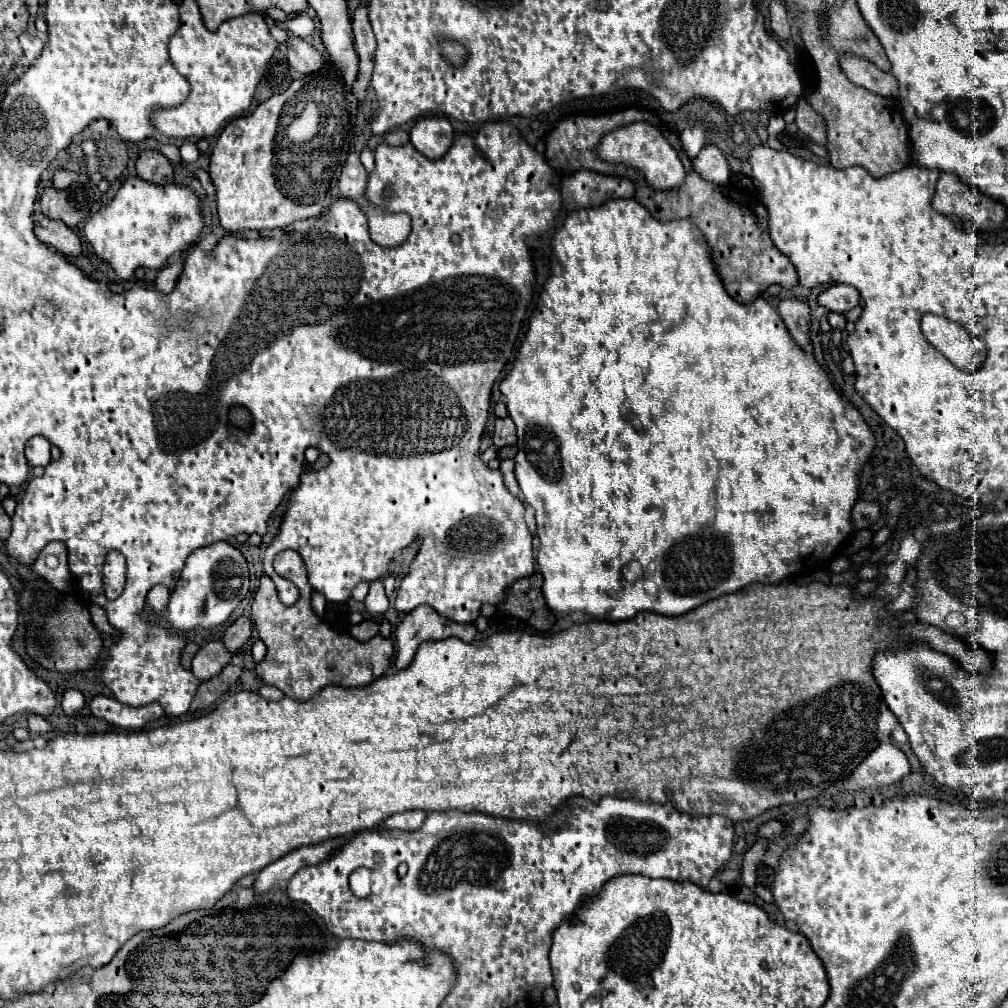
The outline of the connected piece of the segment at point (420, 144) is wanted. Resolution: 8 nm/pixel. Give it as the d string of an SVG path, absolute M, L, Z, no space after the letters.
M445 117L419 119L411 129L411 143L429 159L441 159L453 143L453 127Z

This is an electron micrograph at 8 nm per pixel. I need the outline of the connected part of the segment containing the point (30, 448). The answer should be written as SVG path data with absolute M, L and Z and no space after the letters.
M33 437L27 441L25 445L25 457L29 461L29 465L41 465L45 467L49 461L51 461L51 443L45 439L45 437Z

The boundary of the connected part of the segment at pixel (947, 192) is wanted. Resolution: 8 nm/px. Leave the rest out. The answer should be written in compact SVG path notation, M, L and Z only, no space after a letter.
M941 173L933 207L943 215L957 215L962 220L971 221L973 227L980 231L1001 225L1007 217L1003 205L961 183L953 173Z

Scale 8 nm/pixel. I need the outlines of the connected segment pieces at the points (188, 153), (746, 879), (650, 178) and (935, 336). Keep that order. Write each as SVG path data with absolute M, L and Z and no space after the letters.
M187 141L187 143L183 143L183 147L181 147L181 157L183 157L183 161L185 163L195 163L197 159L199 159L199 149L197 149L197 145L195 143L191 143L191 141Z
M757 839L757 841L753 843L753 847L745 853L743 875L741 875L741 879L743 879L743 883L745 883L751 891L755 889L755 867L757 867L759 859L761 859L763 853L765 853L765 845L767 845L765 839Z
M631 123L627 127L611 131L601 139L599 147L601 147L597 149L599 157L603 157L609 163L625 163L629 167L637 167L645 175L647 183L655 189L673 189L673 187L679 187L685 179L685 171L683 171L677 151L649 123Z
M923 315L921 329L925 339L945 355L955 367L975 371L983 365L987 349L981 339L969 335L959 323L953 323L939 315Z

